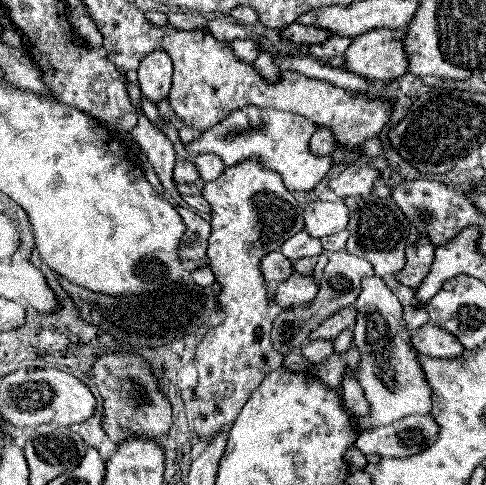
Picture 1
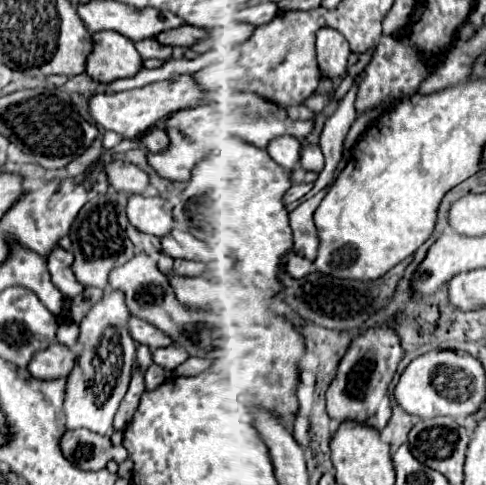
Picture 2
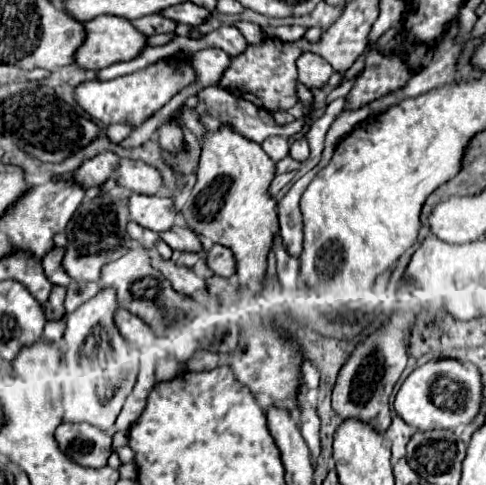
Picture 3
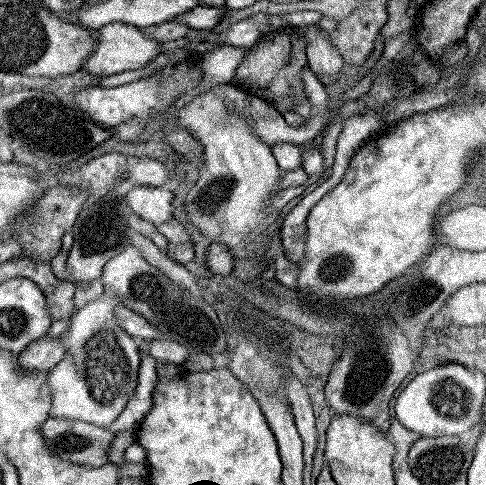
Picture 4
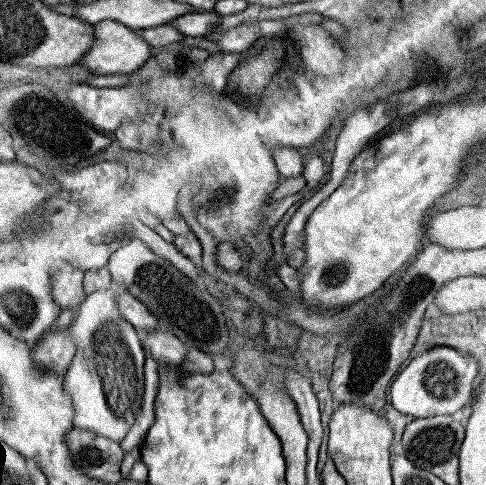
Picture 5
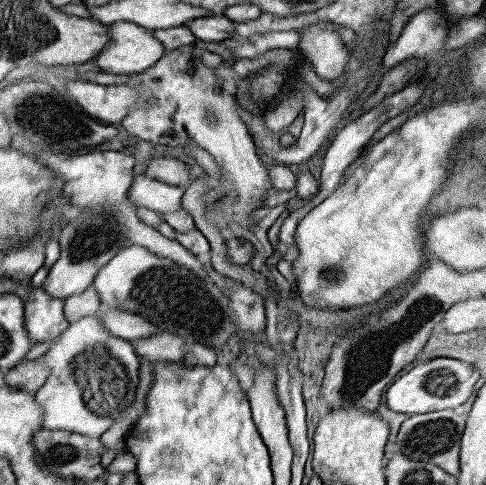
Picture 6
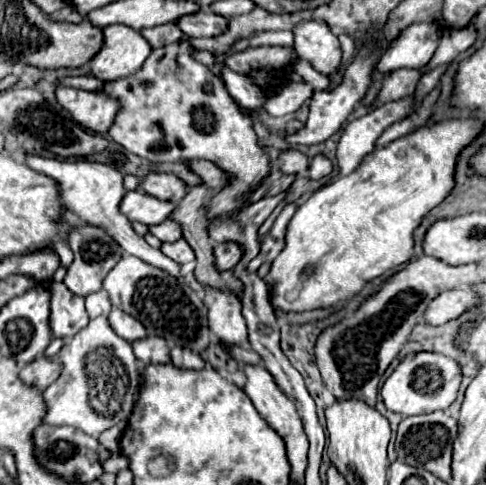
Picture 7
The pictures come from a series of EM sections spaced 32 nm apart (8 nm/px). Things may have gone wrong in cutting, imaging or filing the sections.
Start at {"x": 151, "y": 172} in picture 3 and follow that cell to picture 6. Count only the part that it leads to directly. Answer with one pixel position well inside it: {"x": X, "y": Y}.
{"x": 174, "y": 172}

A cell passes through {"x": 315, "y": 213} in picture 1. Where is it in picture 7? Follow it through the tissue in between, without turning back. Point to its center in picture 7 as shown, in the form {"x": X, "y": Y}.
{"x": 142, "y": 208}

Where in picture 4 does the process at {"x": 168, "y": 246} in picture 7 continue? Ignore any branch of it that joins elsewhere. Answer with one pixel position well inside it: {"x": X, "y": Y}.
{"x": 183, "y": 253}

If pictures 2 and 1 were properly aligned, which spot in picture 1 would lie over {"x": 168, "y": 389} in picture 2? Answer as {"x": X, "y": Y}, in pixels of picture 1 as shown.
{"x": 312, "y": 385}

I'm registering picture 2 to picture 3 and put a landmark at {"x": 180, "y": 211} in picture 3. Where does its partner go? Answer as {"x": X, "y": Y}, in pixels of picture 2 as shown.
{"x": 174, "y": 212}

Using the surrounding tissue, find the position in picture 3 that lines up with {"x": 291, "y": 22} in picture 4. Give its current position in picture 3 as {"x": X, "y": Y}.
{"x": 279, "y": 36}

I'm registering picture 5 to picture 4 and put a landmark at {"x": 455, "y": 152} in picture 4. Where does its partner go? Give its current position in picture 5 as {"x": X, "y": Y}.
{"x": 459, "y": 150}

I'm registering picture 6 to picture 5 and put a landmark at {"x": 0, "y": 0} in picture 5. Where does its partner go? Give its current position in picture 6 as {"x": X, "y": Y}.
{"x": 9, "y": 1}

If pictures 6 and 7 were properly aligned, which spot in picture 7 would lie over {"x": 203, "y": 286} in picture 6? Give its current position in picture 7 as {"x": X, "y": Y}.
{"x": 185, "y": 296}

